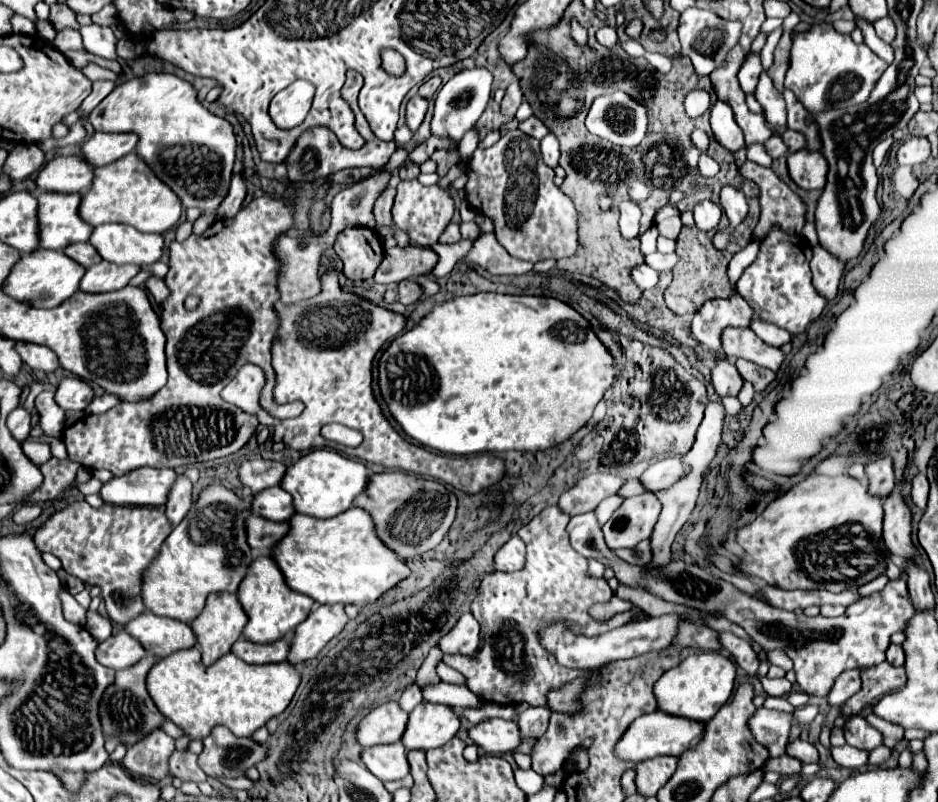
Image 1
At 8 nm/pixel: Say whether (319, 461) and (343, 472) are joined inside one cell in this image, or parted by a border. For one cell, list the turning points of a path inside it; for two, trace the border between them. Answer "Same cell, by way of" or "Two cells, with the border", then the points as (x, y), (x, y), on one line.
Same cell, by way of (342, 465)

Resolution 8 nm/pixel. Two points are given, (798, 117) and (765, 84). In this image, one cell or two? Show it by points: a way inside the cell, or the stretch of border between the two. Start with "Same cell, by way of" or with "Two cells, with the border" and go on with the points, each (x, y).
Two cells, with the border (782, 92), (786, 103), (786, 110), (788, 113), (788, 121), (786, 127)

